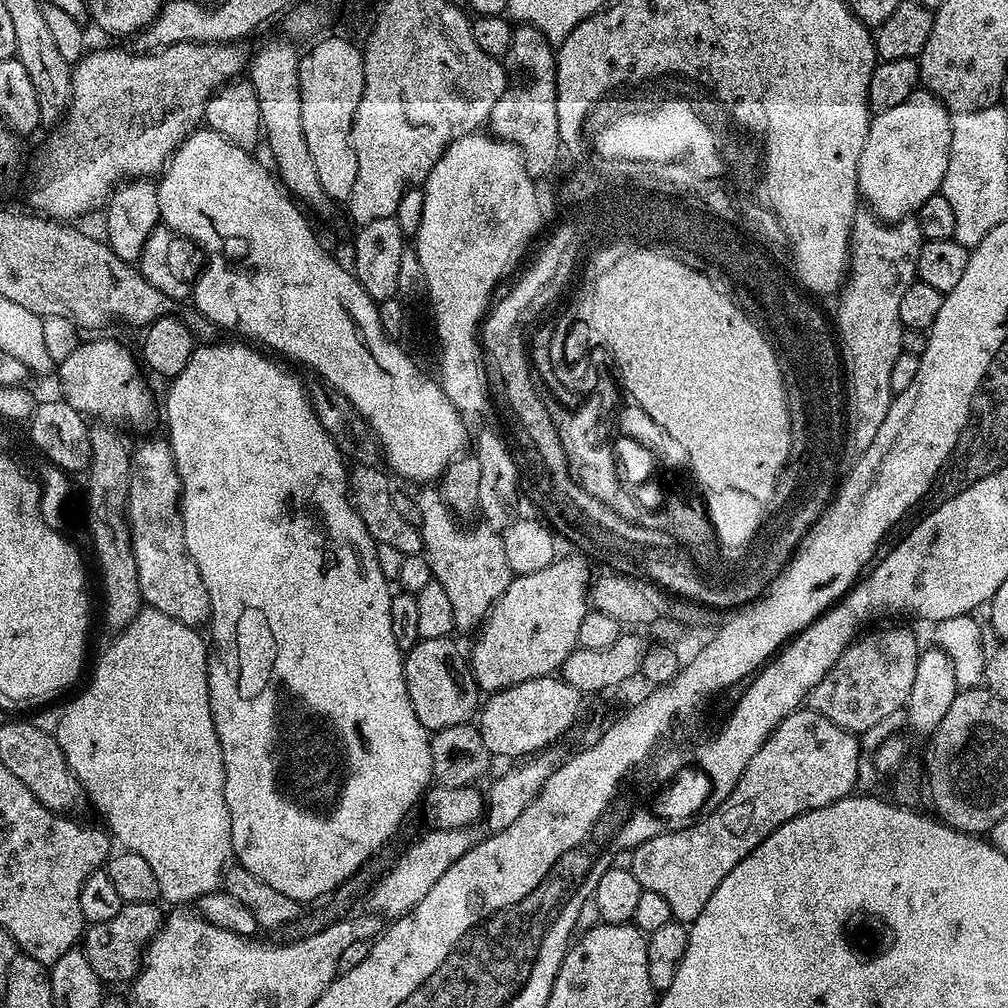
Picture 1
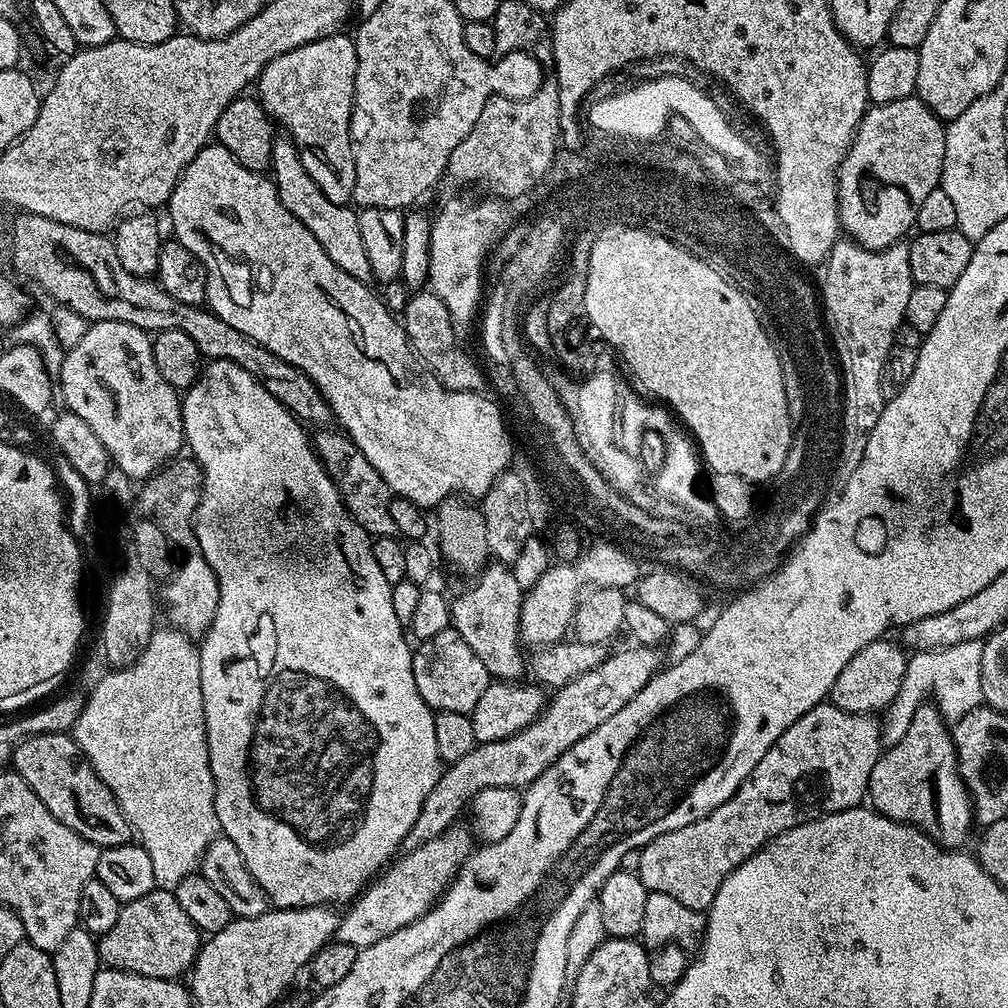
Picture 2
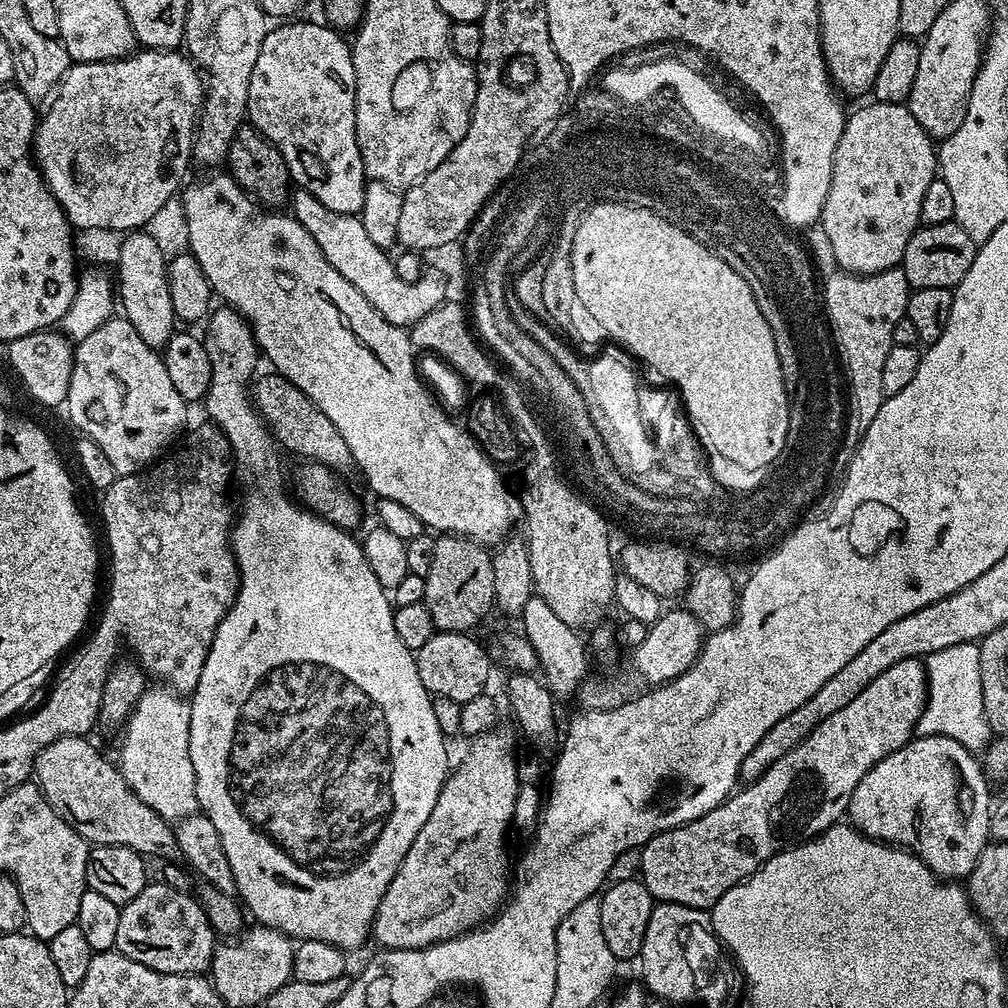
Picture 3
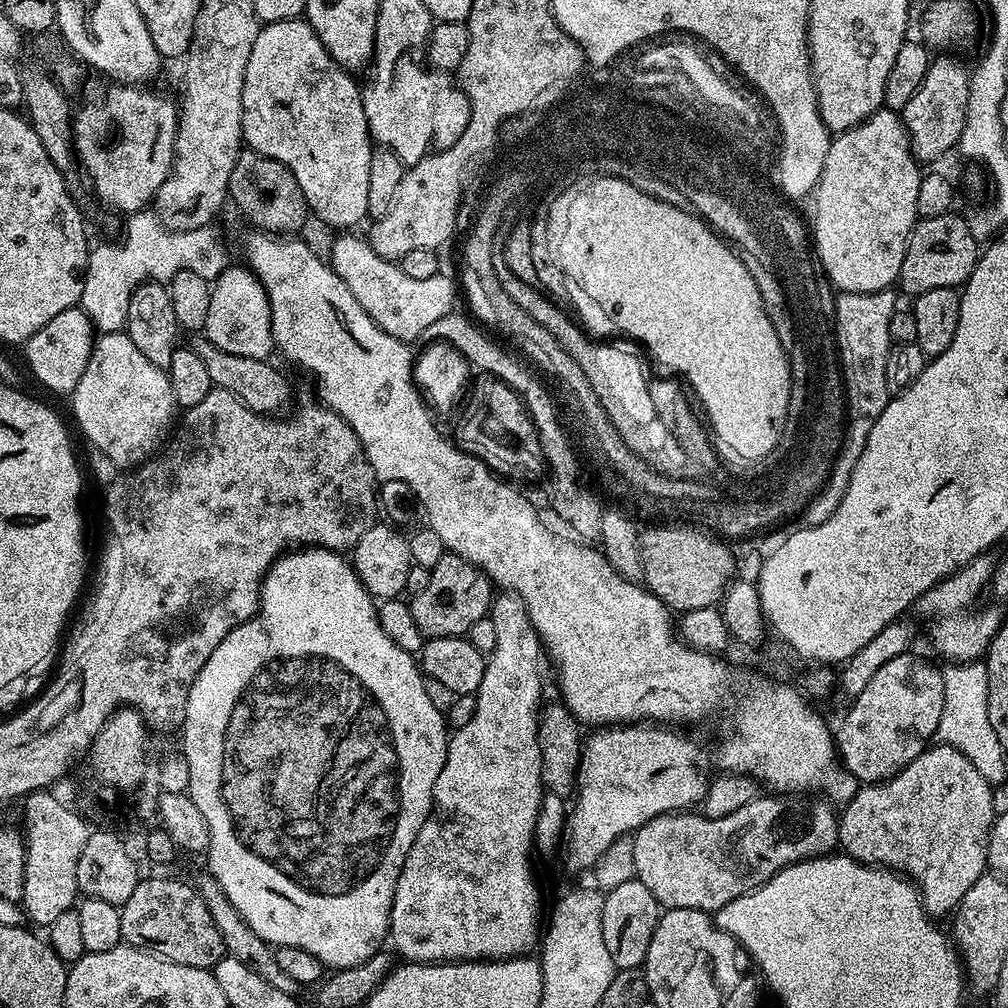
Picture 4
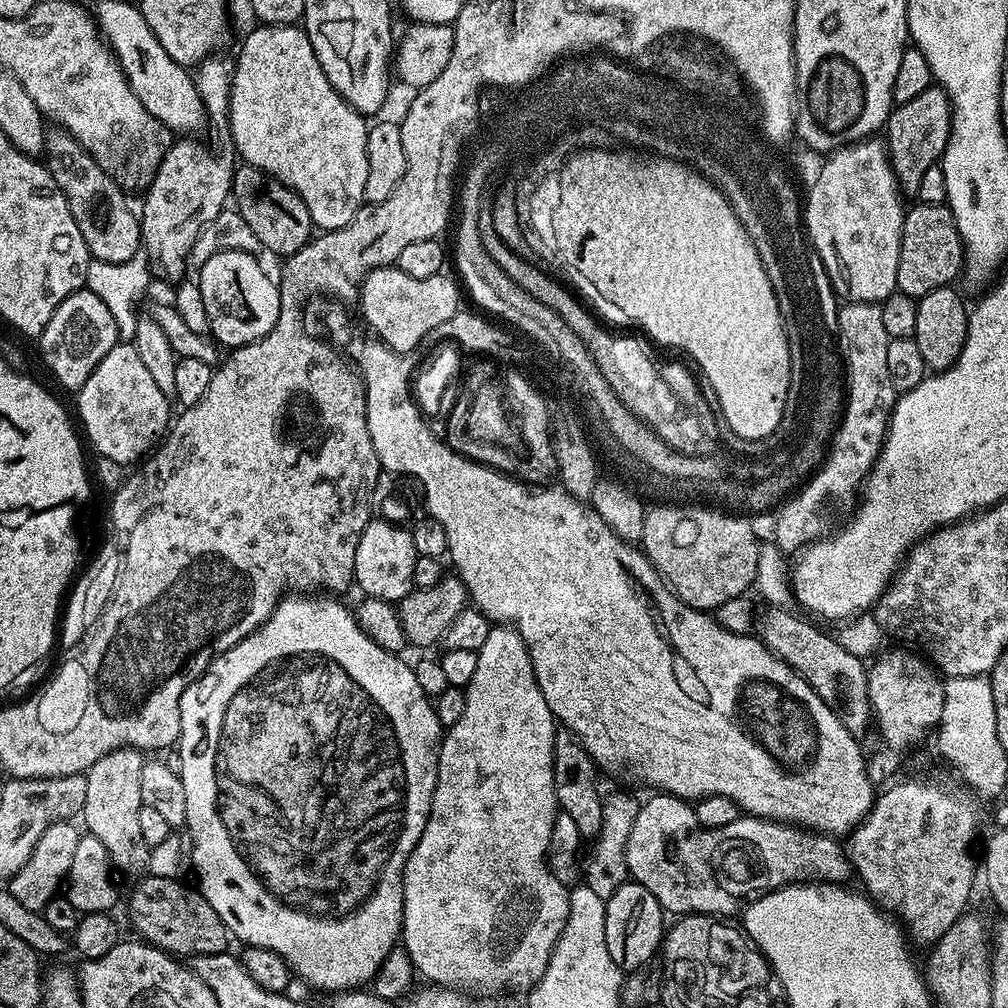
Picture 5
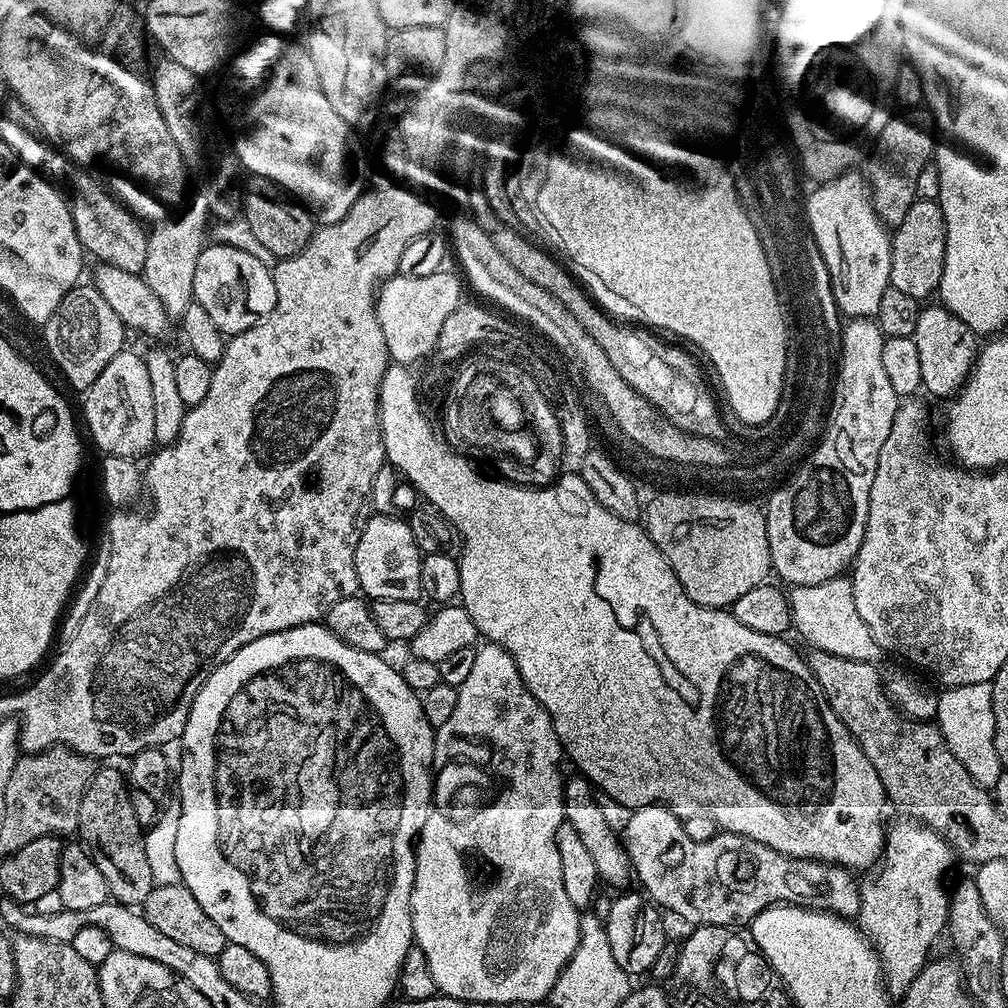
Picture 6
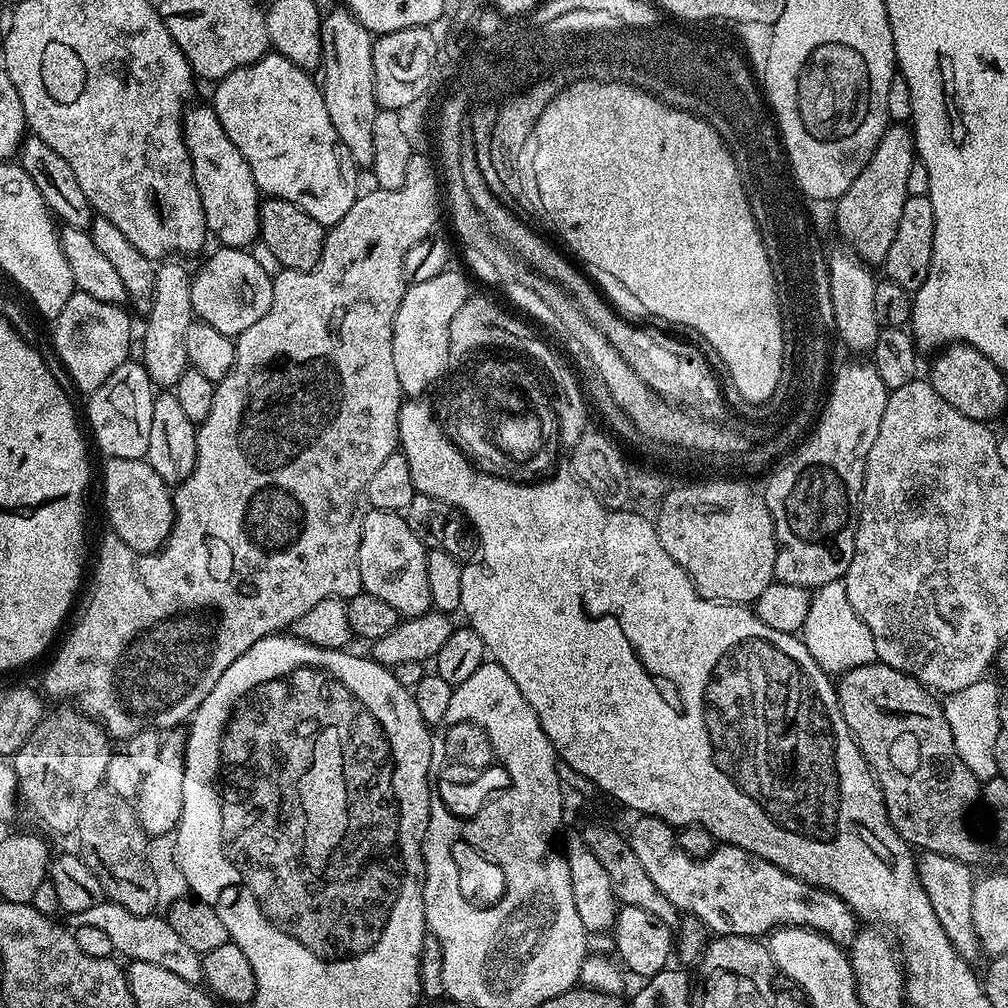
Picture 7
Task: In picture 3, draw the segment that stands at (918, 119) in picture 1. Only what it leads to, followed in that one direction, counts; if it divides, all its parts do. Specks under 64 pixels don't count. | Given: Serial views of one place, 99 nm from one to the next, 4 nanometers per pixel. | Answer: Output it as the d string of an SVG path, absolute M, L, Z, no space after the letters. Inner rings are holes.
M871 102L865 108L857 112L849 111L844 121L842 138L838 138L838 150L834 150L834 166L832 167L832 181L830 190L826 194L824 209L820 215L819 223L824 224L824 236L828 239L828 248L832 256L837 260L839 267L846 272L854 272L857 276L869 276L875 272L881 272L887 268L897 267L903 261L906 254L906 246L910 238L921 227L920 211L922 210L922 198L926 195L926 186L930 186L932 180L938 176L938 148L931 136L922 126L918 126L918 118L910 114L910 110L904 104L881 104Z

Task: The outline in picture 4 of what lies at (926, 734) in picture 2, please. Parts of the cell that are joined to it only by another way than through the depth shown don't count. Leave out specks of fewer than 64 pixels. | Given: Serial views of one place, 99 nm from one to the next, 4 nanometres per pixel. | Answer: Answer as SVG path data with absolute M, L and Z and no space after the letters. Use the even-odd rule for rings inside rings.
M943 742L933 743L925 748L922 754L918 754L918 758L914 758L914 762L907 764L896 775L869 784L872 785L869 788L861 787L856 795L843 805L844 813L842 811L839 813L839 847L852 859L859 860L862 864L883 866L903 874L916 885L925 905L949 904L949 906L955 906L959 904L960 899L966 894L966 890L970 890L970 886L974 886L974 882L978 882L978 878L985 875L988 868L988 835L994 819L994 811L992 812L993 785L989 784L986 778L982 778L982 774L978 774L976 767L957 748L951 748L949 744Z

